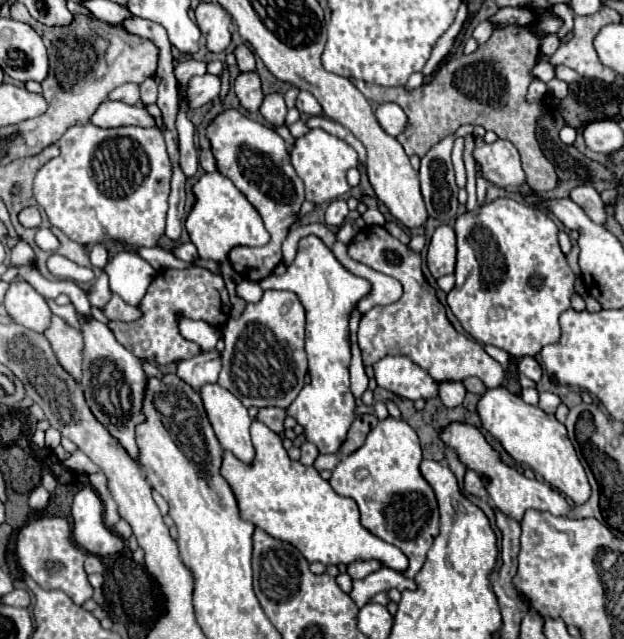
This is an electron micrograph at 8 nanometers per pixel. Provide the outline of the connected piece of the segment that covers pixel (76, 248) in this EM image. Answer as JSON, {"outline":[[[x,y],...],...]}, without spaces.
{"outline":[[[47,221],[43,223],[45,227],[49,227],[55,235],[57,235],[57,239],[59,239],[59,249],[57,249],[57,253],[59,255],[63,255],[63,257],[67,257],[67,259],[71,259],[73,263],[77,263],[77,265],[85,265],[85,267],[91,267],[91,261],[89,261],[89,255],[85,253],[85,249],[83,249],[83,245],[79,245],[79,243],[75,243],[75,241],[71,241],[65,233],[61,233],[57,227],[53,229]]]}

